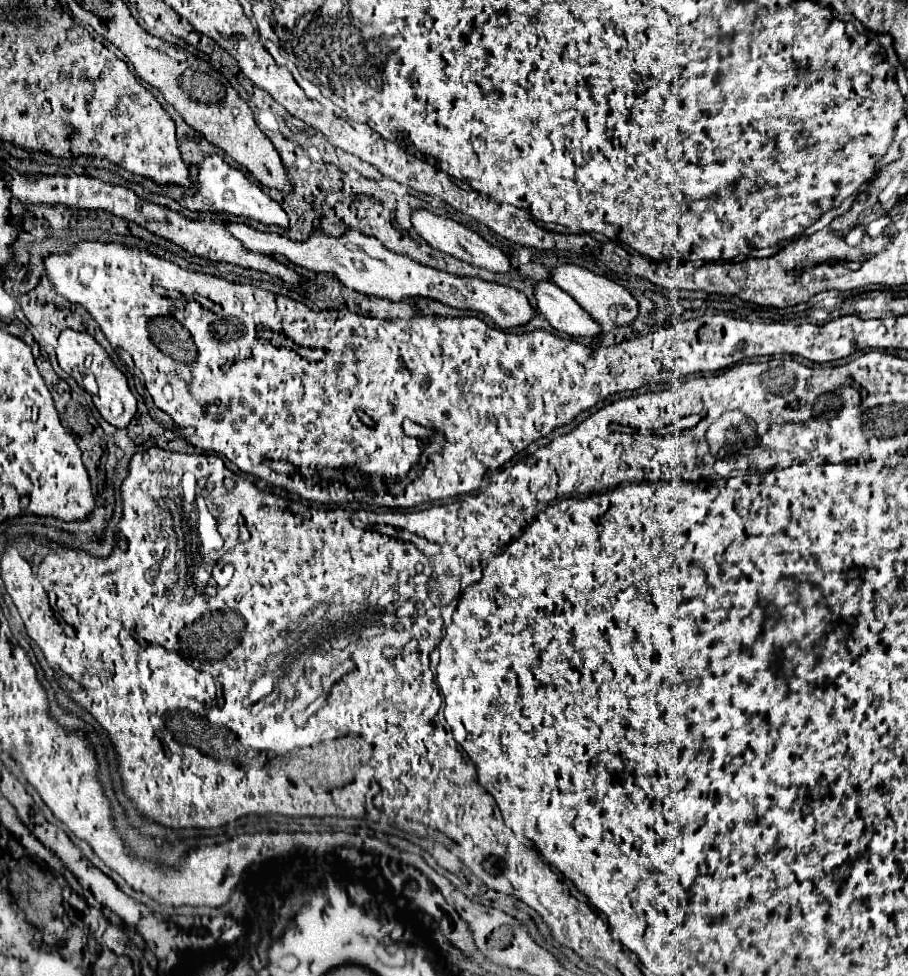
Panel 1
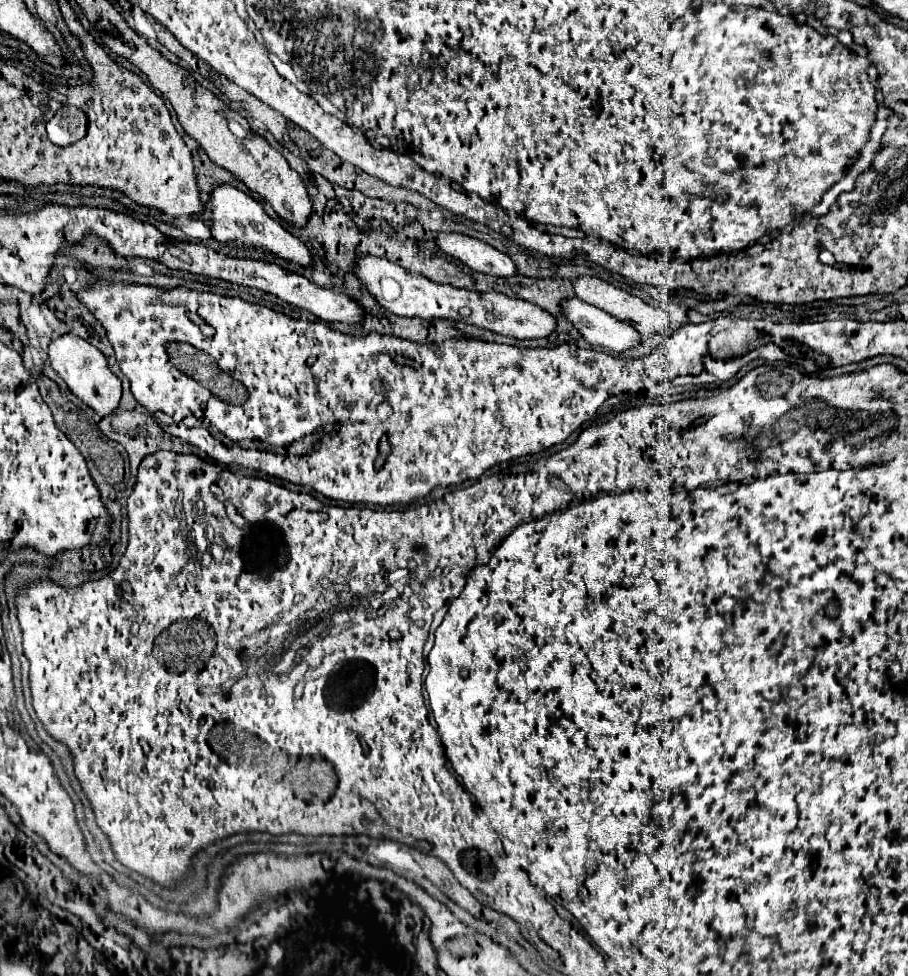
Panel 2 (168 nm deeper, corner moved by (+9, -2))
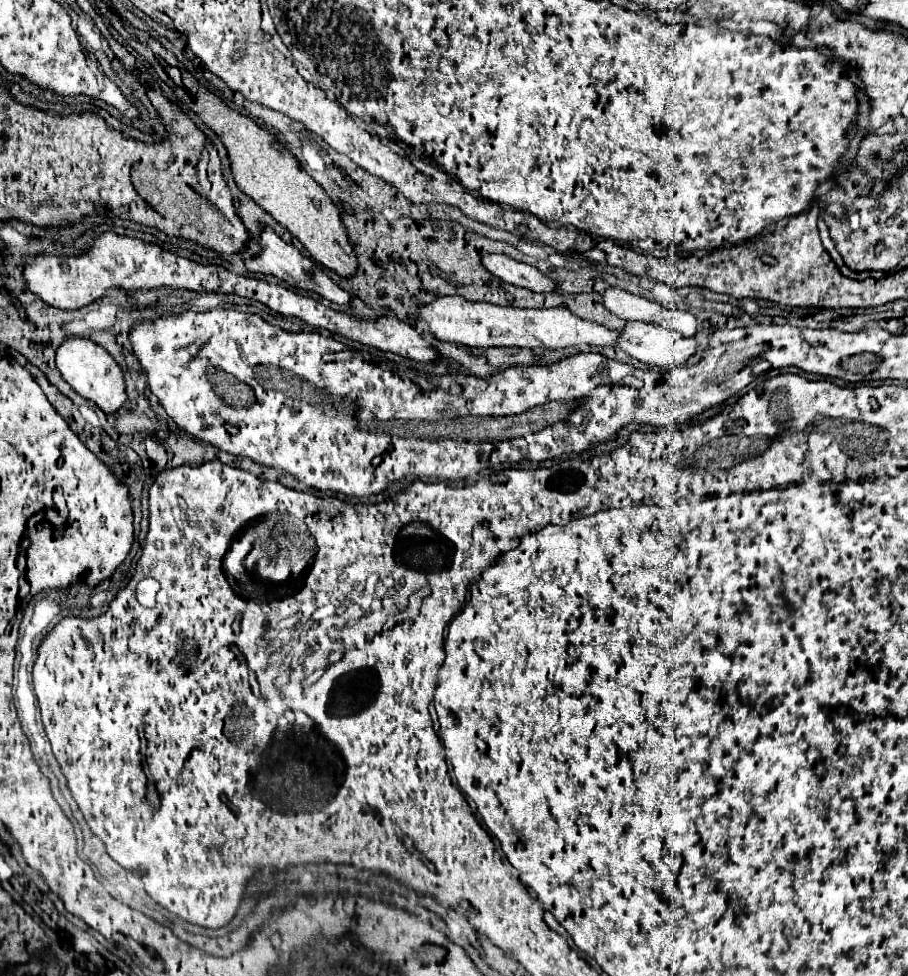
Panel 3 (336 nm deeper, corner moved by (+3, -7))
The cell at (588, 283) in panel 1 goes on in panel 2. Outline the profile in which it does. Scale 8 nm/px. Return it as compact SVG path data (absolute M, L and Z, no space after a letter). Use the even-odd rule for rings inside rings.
M582 276L578 280L574 280L574 290L576 290L576 296L596 308L602 308L604 312L612 314L612 316L618 316L618 320L626 320L630 322L634 328L638 328L638 332L648 338L652 334L658 334L660 330L666 330L670 326L670 316L668 312L664 312L662 308L654 308L654 306L648 306L642 298L626 292L626 290L620 290L600 278L594 278L594 276Z

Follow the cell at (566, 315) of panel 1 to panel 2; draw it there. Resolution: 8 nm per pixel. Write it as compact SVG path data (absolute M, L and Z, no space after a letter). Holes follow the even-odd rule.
M570 298L562 302L562 308L566 318L580 330L580 334L592 346L600 346L608 352L620 354L636 348L642 342L642 334L638 334L634 326L578 298Z

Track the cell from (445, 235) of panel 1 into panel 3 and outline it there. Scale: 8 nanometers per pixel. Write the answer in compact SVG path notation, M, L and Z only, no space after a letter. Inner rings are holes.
M484 255L482 257L482 265L500 281L506 281L510 285L518 285L518 287L526 287L538 293L544 291L554 291L554 281L548 279L544 273L540 273L536 267L522 263L522 261L514 261L512 257L506 255Z

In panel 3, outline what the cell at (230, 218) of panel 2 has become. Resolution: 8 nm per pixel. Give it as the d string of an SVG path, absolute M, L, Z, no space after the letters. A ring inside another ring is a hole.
M262 225L262 231L260 231L260 253L254 255L254 259L244 259L244 265L248 271L258 271L258 273L268 273L268 275L276 275L280 279L284 279L286 283L290 283L292 287L298 287L298 289L306 289L306 291L314 291L322 297L326 297L328 301L332 303L338 303L338 305L346 305L350 301L350 293L342 291L322 269L318 269L318 265L314 261L310 261L308 257L300 255L300 251L290 245L290 243L284 243L276 233L274 229L270 229L268 225Z

